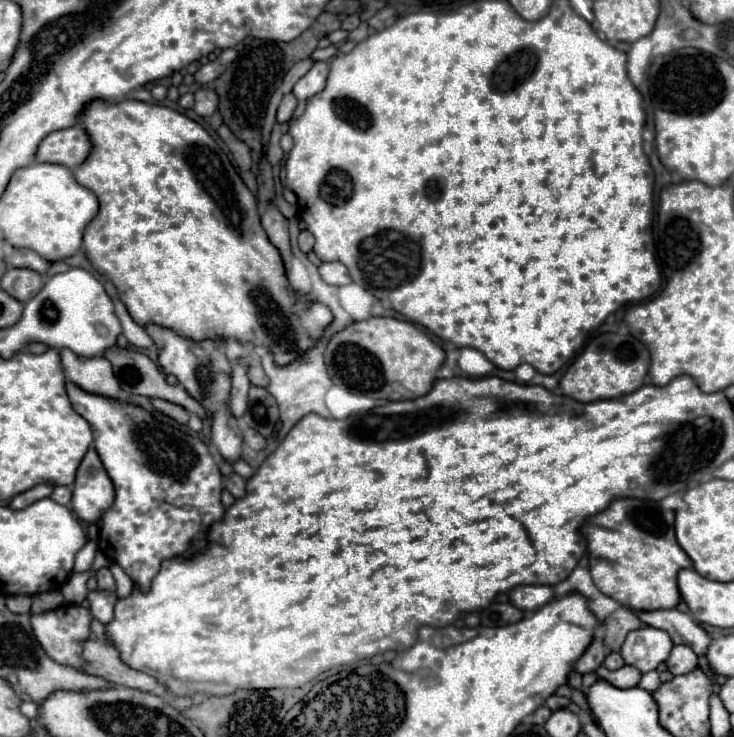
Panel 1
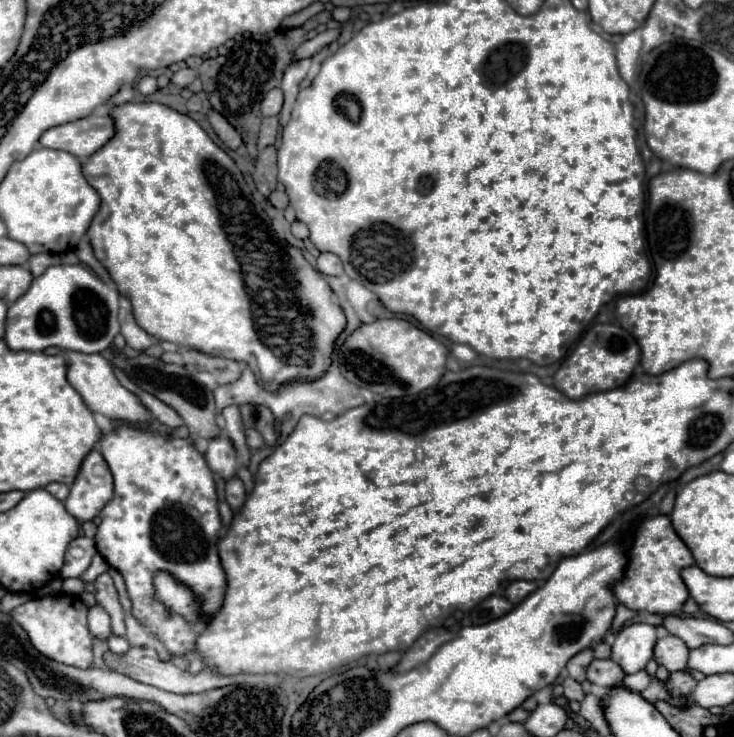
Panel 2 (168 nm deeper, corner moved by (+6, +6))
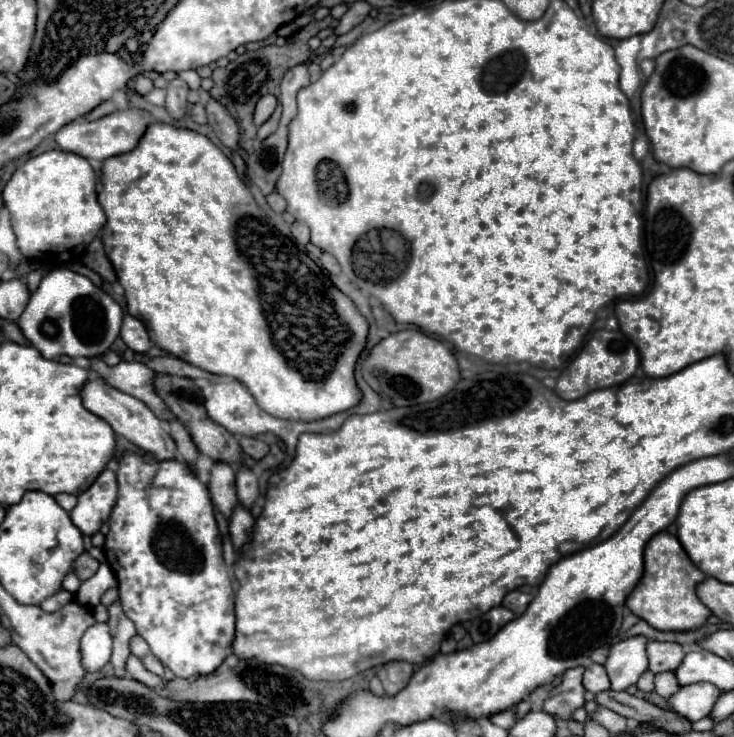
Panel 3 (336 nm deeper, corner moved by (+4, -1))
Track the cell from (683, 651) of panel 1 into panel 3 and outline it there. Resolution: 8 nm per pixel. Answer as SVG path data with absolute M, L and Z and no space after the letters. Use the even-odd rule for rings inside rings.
M649 642L647 656L649 656L649 670L659 674L667 670L671 672L677 670L677 666L685 658L685 652L677 642Z

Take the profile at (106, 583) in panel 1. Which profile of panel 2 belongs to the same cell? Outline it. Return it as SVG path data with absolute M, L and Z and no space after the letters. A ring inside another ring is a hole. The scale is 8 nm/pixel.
M103 573L97 577L95 581L97 587L97 603L109 613L111 617L111 627L113 627L113 635L125 635L125 623L123 623L123 607L119 603L119 595L117 589L113 585L113 579L109 577L109 573Z

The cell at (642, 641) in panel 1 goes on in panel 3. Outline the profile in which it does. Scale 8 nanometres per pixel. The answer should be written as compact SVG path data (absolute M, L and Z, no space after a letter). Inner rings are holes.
M631 636L611 646L611 654L605 662L605 668L611 678L613 690L625 690L627 686L637 684L639 676L647 670L649 666L645 654L647 642L649 640L645 636Z

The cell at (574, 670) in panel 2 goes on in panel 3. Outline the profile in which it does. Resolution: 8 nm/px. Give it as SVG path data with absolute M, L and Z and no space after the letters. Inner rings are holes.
M583 666L571 668L563 674L563 682L551 690L549 698L545 700L545 712L563 720L571 720L571 714L585 704L583 694Z

